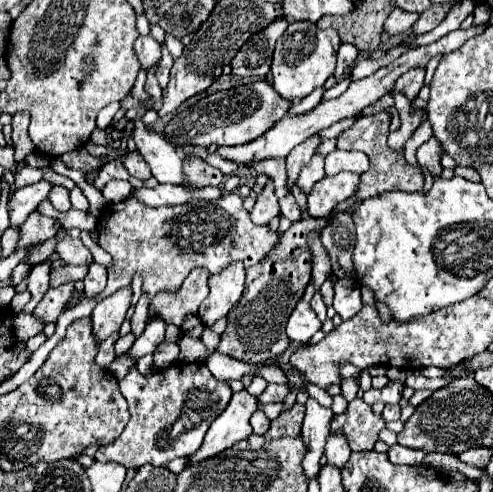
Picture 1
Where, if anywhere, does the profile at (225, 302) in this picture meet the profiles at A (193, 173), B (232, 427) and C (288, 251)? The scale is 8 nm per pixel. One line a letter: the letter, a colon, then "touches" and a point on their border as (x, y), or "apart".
A: apart
B: apart
C: touches (241, 294)

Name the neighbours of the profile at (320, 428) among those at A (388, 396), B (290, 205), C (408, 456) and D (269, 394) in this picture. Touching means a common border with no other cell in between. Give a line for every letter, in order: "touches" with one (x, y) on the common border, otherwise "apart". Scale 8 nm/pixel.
A: apart
B: apart
C: apart
D: apart

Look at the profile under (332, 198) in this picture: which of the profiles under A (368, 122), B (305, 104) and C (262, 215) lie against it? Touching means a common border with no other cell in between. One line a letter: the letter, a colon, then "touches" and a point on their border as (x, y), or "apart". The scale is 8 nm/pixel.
A: touches (349, 196)
B: apart
C: apart

